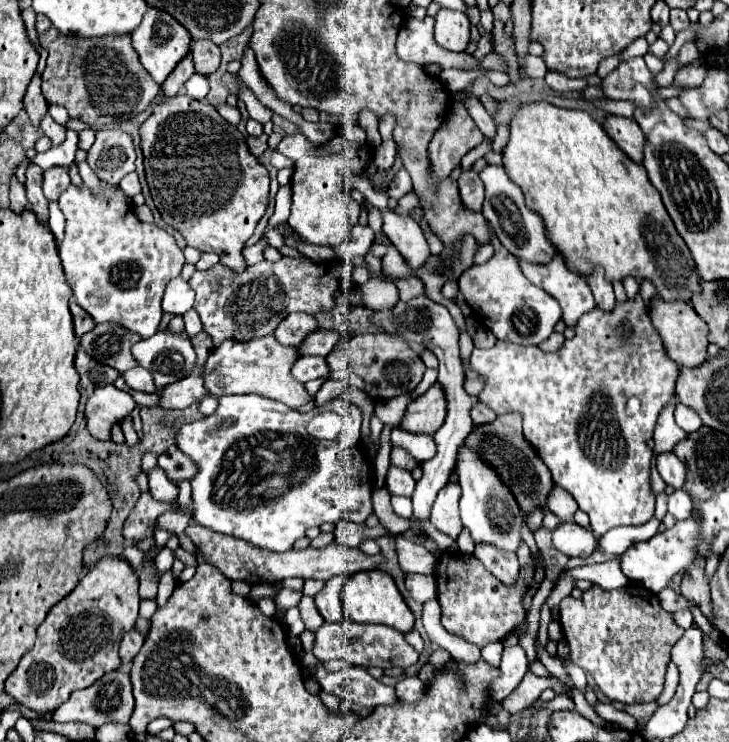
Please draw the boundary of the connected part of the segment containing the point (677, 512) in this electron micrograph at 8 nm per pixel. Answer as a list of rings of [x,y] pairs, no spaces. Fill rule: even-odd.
[[[676,490],[674,494],[668,496],[668,512],[676,518],[676,520],[684,520],[690,516],[692,512],[692,500],[690,494],[686,490]]]

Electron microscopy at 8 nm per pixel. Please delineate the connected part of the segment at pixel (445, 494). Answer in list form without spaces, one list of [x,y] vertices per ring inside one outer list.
[[[446,484],[432,506],[430,522],[434,528],[438,528],[442,534],[456,540],[462,532],[462,522],[458,516],[458,500],[460,500],[460,486],[458,484]]]

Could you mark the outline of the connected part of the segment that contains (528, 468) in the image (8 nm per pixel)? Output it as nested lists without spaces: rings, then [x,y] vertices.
[[[510,412],[510,414],[498,416],[490,424],[474,426],[472,434],[464,440],[462,448],[478,452],[480,458],[484,458],[488,462],[488,466],[492,466],[496,470],[500,480],[512,490],[512,494],[514,494],[522,512],[530,514],[536,508],[546,510],[546,500],[548,500],[550,490],[554,488],[554,482],[552,482],[548,466],[538,458],[534,448],[522,436],[520,412]]]

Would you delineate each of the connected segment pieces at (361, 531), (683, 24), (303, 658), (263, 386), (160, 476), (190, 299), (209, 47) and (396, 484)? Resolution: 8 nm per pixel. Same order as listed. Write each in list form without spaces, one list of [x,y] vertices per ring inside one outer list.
[[[342,520],[335,526],[334,536],[338,544],[346,544],[346,546],[360,546],[366,538],[380,538],[384,536],[382,528],[368,528],[364,524],[356,524],[350,520]]]
[[[672,8],[672,10],[670,10],[670,24],[674,26],[676,32],[688,28],[688,26],[690,26],[690,20],[688,20],[688,16],[686,16],[686,10]]]
[[[300,652],[298,660],[304,668],[316,666],[316,680],[322,690],[338,694],[340,698],[350,698],[352,702],[364,708],[376,708],[380,704],[394,704],[396,692],[394,686],[384,686],[374,680],[364,668],[348,666],[340,672],[326,672],[322,662],[314,658],[314,654]]]
[[[274,336],[256,338],[252,342],[222,342],[216,346],[206,362],[200,366],[204,386],[210,390],[212,396],[220,398],[226,394],[262,394],[274,400],[280,400],[292,408],[300,408],[310,402],[310,394],[306,392],[304,384],[294,382],[290,368],[298,360],[298,352],[292,346],[282,346],[276,342]]]
[[[156,468],[152,472],[148,472],[150,476],[150,494],[158,500],[158,502],[168,502],[172,504],[172,510],[178,514],[186,514],[188,518],[192,518],[192,510],[182,510],[178,504],[178,486],[168,480],[168,476],[164,474],[162,468]]]
[[[180,276],[170,280],[162,298],[162,308],[164,312],[172,312],[172,314],[184,314],[192,308],[194,304],[194,290],[190,288],[190,284],[186,280],[182,280]]]
[[[194,40],[192,56],[196,72],[202,76],[216,72],[216,68],[220,66],[220,48],[212,40]]]
[[[390,466],[388,474],[386,474],[386,488],[388,488],[388,492],[392,496],[406,496],[406,498],[410,498],[414,494],[416,482],[414,482],[414,478],[412,478],[412,474],[408,470]]]

